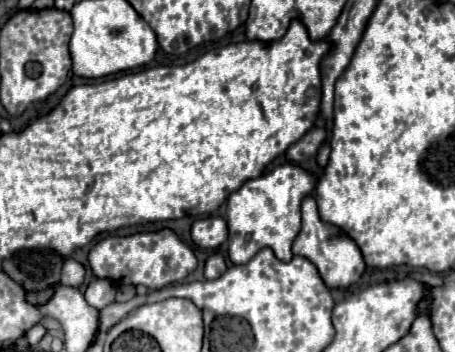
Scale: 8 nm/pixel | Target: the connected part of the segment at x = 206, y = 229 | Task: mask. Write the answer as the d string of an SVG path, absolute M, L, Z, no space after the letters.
M204 217L192 225L192 241L204 249L218 249L228 239L226 221L222 217Z

